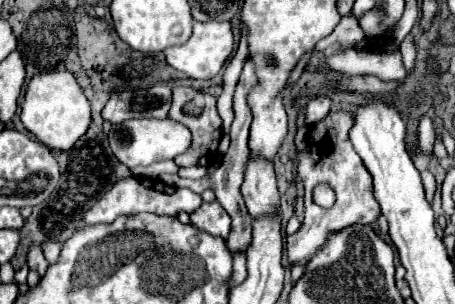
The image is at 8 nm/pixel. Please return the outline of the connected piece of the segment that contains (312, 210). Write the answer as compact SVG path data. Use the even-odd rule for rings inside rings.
M330 112L322 122L318 122L310 130L310 144L314 144L318 152L298 154L298 176L304 182L306 214L304 214L304 222L302 222L300 230L296 234L288 236L286 248L288 248L290 264L298 264L298 262L314 256L326 244L330 234L340 232L342 228L348 228L354 224L372 224L380 214L380 206L372 194L372 176L368 176L368 170L364 168L360 156L350 146L348 132L350 132L352 124L354 124L354 114ZM318 184L328 184L336 194L336 202L328 210L318 206L312 198L312 192Z

